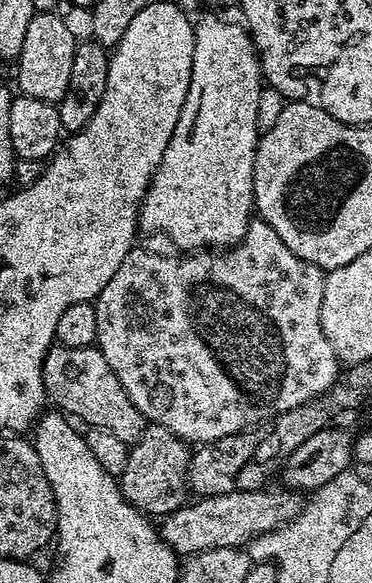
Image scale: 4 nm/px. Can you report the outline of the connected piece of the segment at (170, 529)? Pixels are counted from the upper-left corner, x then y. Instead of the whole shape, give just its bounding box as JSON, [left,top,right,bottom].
[160,487,303,555]

